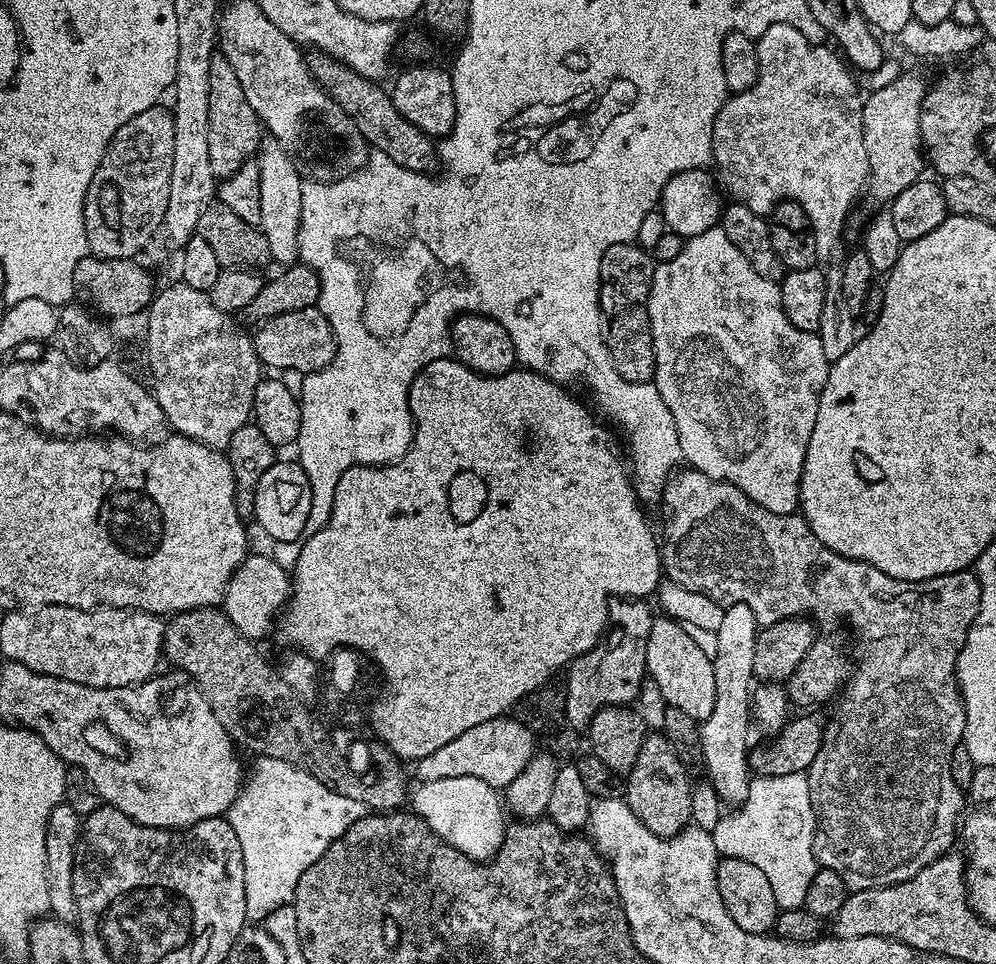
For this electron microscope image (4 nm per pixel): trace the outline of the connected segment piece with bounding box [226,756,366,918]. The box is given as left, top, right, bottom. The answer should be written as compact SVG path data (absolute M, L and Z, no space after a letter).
M261 756L255 761L252 773L247 773L240 792L226 818L242 842L242 862L246 874L246 906L248 916L264 916L283 904L291 905L296 898L298 878L306 874L311 864L317 864L324 858L324 851L330 842L341 839L354 821L366 815L366 806L361 800L350 798L336 791L319 775L308 773L307 767L296 762L282 762L278 758Z

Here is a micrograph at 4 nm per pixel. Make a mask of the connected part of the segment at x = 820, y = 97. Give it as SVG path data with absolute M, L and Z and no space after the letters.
M772 22L759 33L756 40L756 61L760 68L754 74L753 80L756 81L753 82L752 88L746 89L745 92L740 92L737 96L736 93L729 95L728 99L721 106L712 127L712 160L714 164L720 167L718 180L722 185L723 191L725 193L728 191L735 203L754 210L754 214L767 217L777 204L783 204L786 200L793 200L795 204L799 204L800 209L807 214L812 223L812 229L816 235L816 251L821 257L824 257L830 255L839 246L840 235L844 232L844 223L847 222L848 215L851 214L852 207L855 206L860 192L862 196L866 188L869 167L866 147L863 146L862 100L861 97L856 97L856 84L852 81L851 74L844 69L845 61L843 59L840 61L830 49L823 48L820 44L811 44L808 41L807 34L800 28L803 27L797 26L792 22Z

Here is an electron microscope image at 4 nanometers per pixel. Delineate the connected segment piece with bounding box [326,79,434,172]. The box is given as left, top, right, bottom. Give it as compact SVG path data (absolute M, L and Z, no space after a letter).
M361 79L358 84L353 82L341 82L327 88L329 95L336 100L350 116L355 124L355 131L375 151L384 152L396 164L410 168L415 172L422 172L431 169L433 160L434 164L434 140L433 137L427 136L418 126L414 126L406 118L402 118L402 114L398 114L398 110L394 106L391 95L387 91L384 92L379 87L379 83Z

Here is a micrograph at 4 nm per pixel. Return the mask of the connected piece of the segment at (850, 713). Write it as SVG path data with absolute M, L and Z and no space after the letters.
M687 470L688 472L680 472L677 471L675 474L669 475L666 483L662 488L662 496L664 492L664 502L665 504L672 508L668 512L668 533L665 536L662 536L662 568L666 573L667 579L671 581L673 584L680 584L686 590L690 590L691 592L700 592L704 596L709 596L709 598L715 603L721 606L727 606L729 604L745 604L750 610L754 610L754 616L756 618L757 625L767 626L770 624L777 624L779 620L787 620L789 618L799 617L801 614L812 614L808 612L817 612L820 616L845 616L848 619L848 624L850 627L856 631L856 636L860 640L864 640L860 644L860 661L855 661L854 671L849 675L846 683L843 685L842 691L839 693L838 699L835 701L836 709L832 712L832 721L827 721L824 724L824 737L820 739L820 749L818 750L818 754L814 754L814 762L808 767L807 770L807 778L808 785L810 786L810 798L812 799L812 806L816 810L816 837L813 839L813 850L816 851L816 863L821 868L829 868L830 870L838 870L838 874L842 874L842 878L846 882L846 886L849 890L859 890L861 888L885 888L886 886L890 886L891 884L901 884L902 882L906 882L906 874L908 872L912 872L913 874L918 874L920 871L916 868L916 866L920 865L920 862L916 864L916 862L910 862L908 866L904 866L902 870L898 870L898 868L894 868L894 864L892 862L888 862L888 826L898 826L898 802L900 802L900 794L896 794L896 766L898 766L898 762L900 762L900 770L902 772L906 772L906 778L910 778L912 780L912 744L924 744L924 752L932 752L934 750L934 746L936 746L936 758L946 758L946 754L950 754L951 756L954 754L954 750L958 747L961 747L963 738L964 738L964 702L960 699L960 690L956 683L956 659L958 658L958 654L960 653L960 648L966 642L966 638L968 637L969 630L972 629L973 624L976 622L976 615L978 614L978 610L980 609L980 578L979 575L975 571L965 570L962 572L951 572L950 574L942 574L941 576L935 576L934 578L926 578L925 580L896 580L893 576L885 576L882 575L879 570L873 566L872 564L867 564L866 562L862 562L861 560L847 560L845 556L840 556L837 552L832 552L822 543L821 540L816 538L816 535L812 533L810 530L810 526L808 525L807 520L804 519L803 515L793 514L791 516L787 516L786 514L774 514L770 510L766 510L762 505L755 504L754 501L749 498L745 492L740 489L737 484L732 484L729 480L715 480L714 478L710 478L706 475L705 472L697 472L695 470Z

